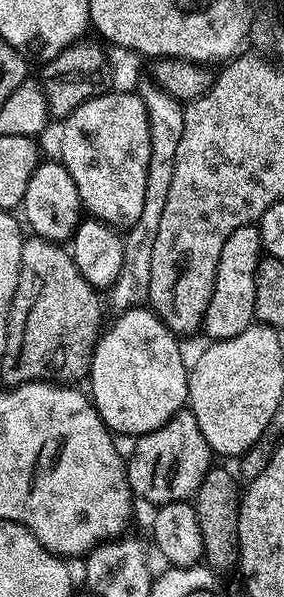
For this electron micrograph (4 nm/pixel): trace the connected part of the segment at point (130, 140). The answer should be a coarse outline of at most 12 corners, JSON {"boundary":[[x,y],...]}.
{"boundary":[[108,92],[62,119],[80,207],[137,224],[149,172],[138,93]]}

